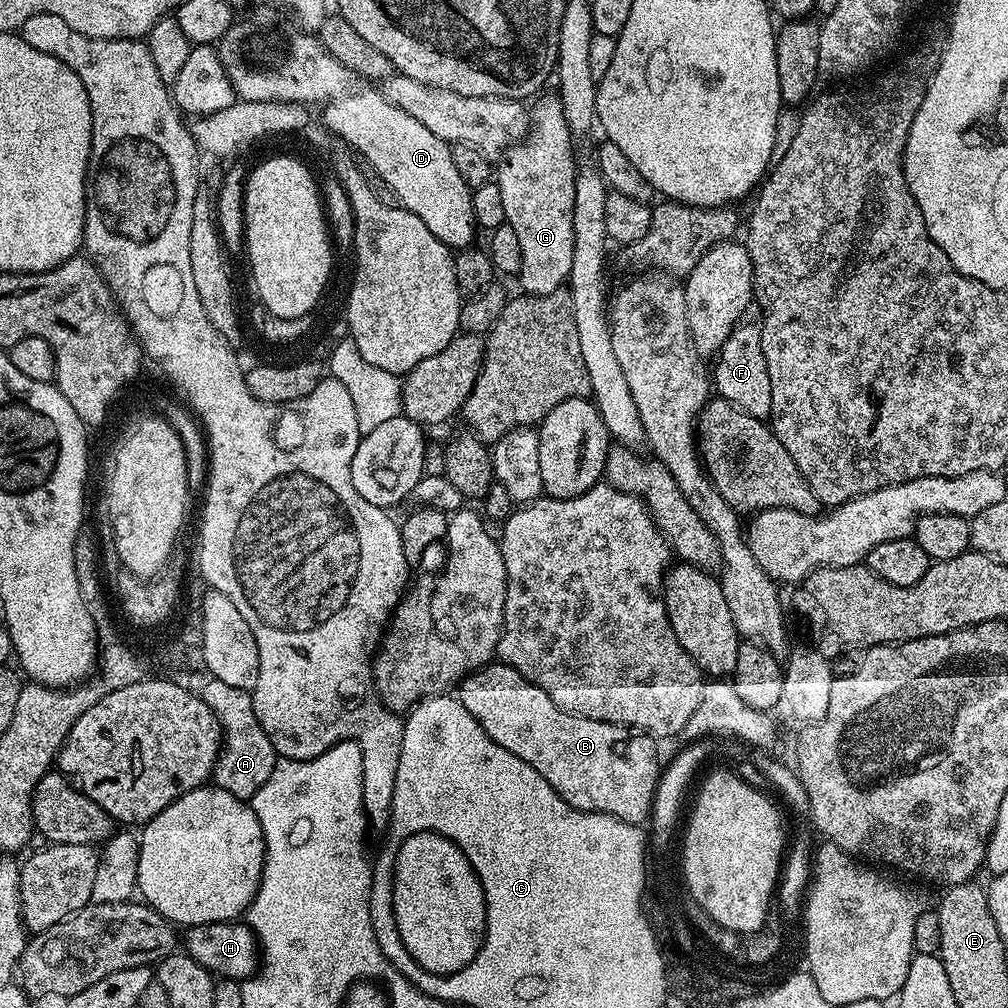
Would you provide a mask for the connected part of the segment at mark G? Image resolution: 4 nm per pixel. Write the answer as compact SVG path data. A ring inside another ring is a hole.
M557 95L539 97L529 113L529 129L523 140L511 145L496 168L496 183L502 193L505 223L517 233L522 249L518 283L527 295L544 296L557 291L568 279L574 256L574 182L578 163L572 152L572 135Z

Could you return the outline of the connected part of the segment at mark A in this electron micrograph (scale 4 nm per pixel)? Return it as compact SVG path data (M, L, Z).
M211 678L205 680L202 695L206 706L210 706L218 718L222 733L222 747L214 773L215 787L234 794L239 800L251 801L252 796L262 790L266 778L270 778L278 759L276 751L270 738L266 738L266 730L262 730L262 722L258 722L258 714L254 714L251 691Z

